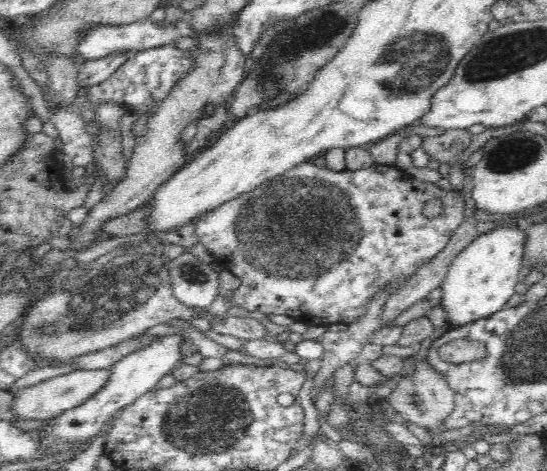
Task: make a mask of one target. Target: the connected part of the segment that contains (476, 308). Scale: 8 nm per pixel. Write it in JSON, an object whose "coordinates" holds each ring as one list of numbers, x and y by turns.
{"coordinates":[[517,223,513,228,499,226,480,234,453,260,442,282,440,299,449,329,471,324,475,320,503,310,516,293,515,285,520,282,519,270,525,265,522,256,526,232,522,227,523,223]]}

